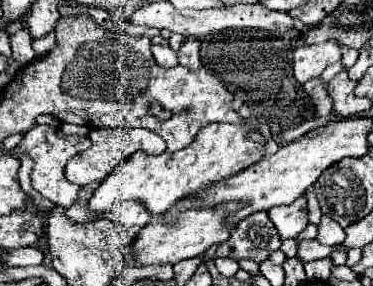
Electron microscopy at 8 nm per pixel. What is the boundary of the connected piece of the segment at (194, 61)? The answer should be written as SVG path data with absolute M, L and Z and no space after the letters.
M184 38L180 50L178 50L178 60L186 68L200 68L200 40L198 38Z

